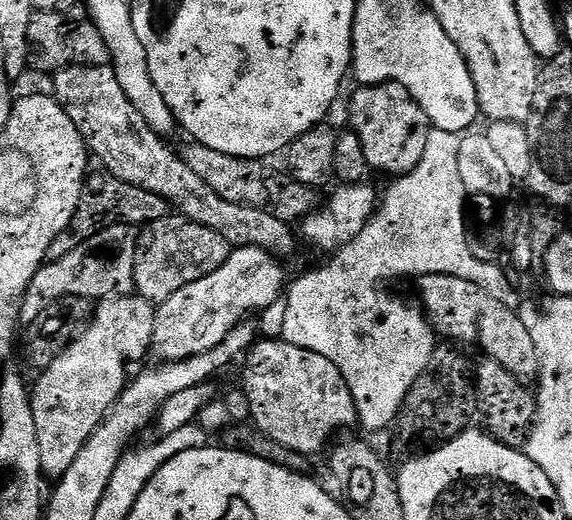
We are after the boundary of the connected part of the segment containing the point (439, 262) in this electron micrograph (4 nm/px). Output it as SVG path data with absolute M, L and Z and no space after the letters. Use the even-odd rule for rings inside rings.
M432 129L429 132L429 140L425 140L425 156L421 156L421 164L417 164L417 168L413 168L408 174L396 177L395 182L387 190L387 195L382 195L381 201L378 203L375 215L367 221L365 228L360 234L354 238L348 246L343 247L334 255L335 258L328 266L323 266L320 270L311 270L308 274L303 274L299 279L290 283L289 289L286 291L287 308L285 310L285 328L283 329L282 341L289 344L297 344L297 348L305 348L317 352L321 356L325 356L329 360L333 360L333 364L337 364L337 368L345 376L351 395L355 400L355 406L359 409L360 427L364 426L367 430L383 430L391 421L400 417L403 410L403 401L409 396L409 392L413 388L413 384L421 376L421 372L425 372L425 368L429 364L429 360L433 356L437 345L437 335L434 326L431 325L426 313L414 301L406 302L403 298L391 298L391 294L387 291L387 282L395 282L398 278L412 278L418 280L424 278L426 274L448 274L449 276L461 276L461 280L469 280L473 284L483 286L485 292L489 292L493 296L497 296L501 300L501 304L505 304L510 310L519 310L519 294L511 287L511 282L507 279L507 274L502 270L499 262L486 262L485 260L477 260L477 256L473 256L473 252L469 248L469 240L467 232L469 229L469 218L465 211L469 206L469 195L465 184L461 184L461 171L457 158L461 156L461 144L459 143L460 135L453 132L445 132L444 130Z

